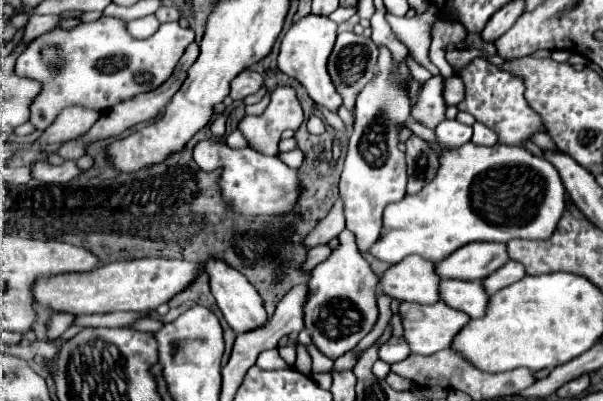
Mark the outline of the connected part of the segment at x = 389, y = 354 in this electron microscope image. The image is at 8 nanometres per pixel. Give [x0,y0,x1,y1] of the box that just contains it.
[378,338,410,364]

